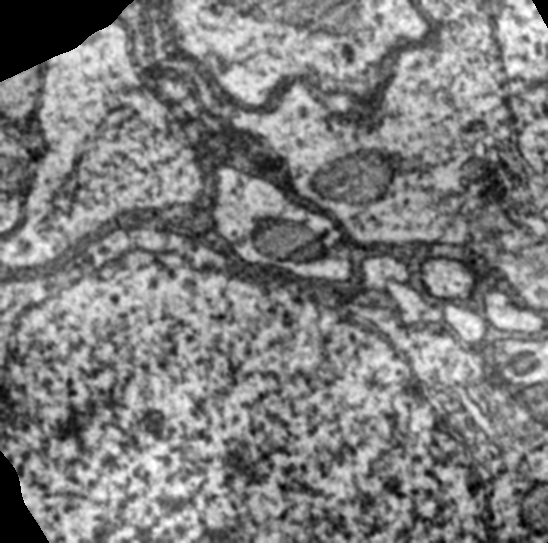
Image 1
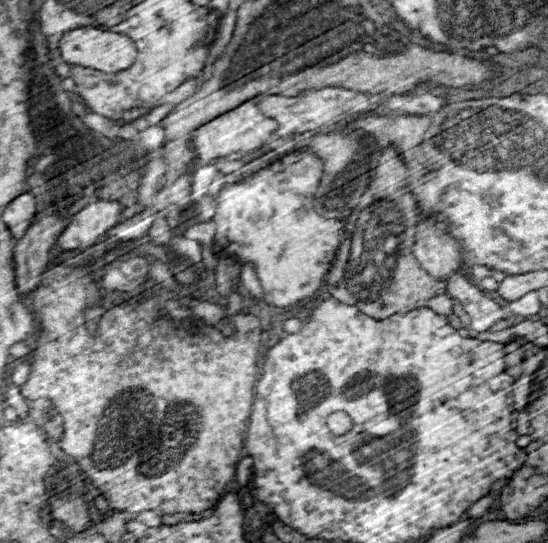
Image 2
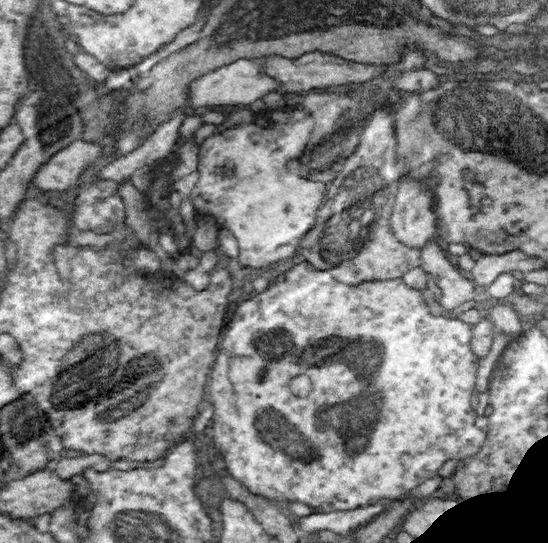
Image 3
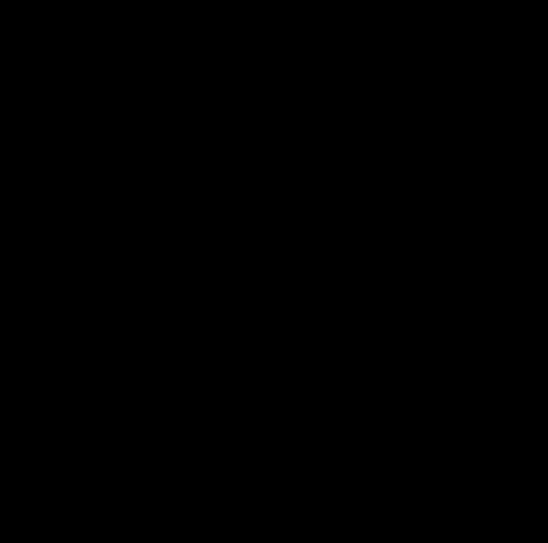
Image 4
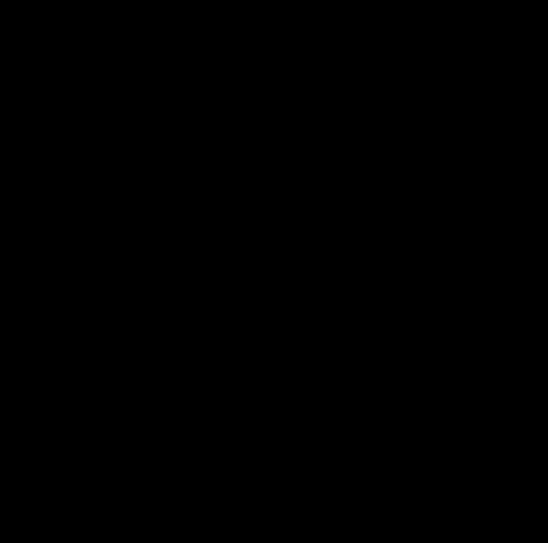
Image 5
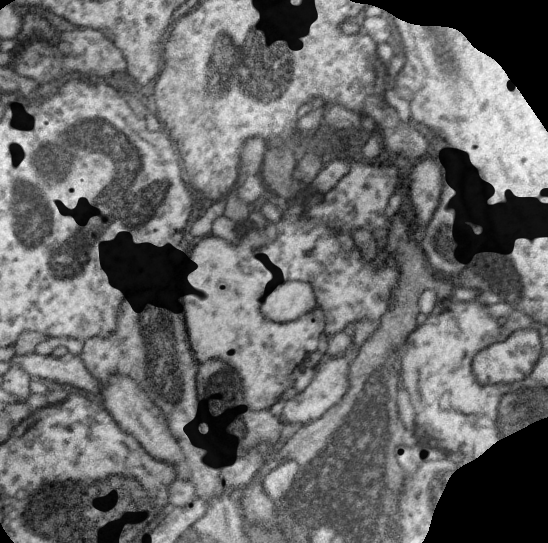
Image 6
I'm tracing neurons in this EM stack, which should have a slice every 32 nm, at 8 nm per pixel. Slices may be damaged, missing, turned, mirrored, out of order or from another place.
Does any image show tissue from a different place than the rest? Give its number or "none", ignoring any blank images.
1

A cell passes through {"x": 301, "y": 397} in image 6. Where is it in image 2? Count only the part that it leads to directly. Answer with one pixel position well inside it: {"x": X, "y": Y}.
{"x": 241, "y": 130}

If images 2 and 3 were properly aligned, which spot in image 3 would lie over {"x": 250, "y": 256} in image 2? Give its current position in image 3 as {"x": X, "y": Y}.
{"x": 228, "y": 212}

